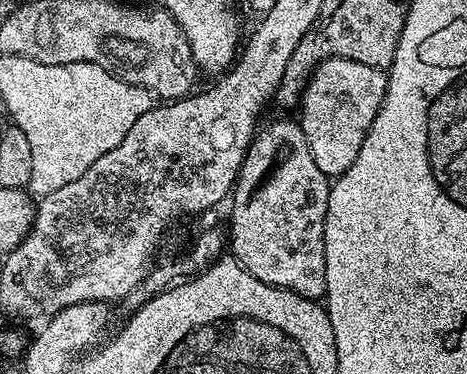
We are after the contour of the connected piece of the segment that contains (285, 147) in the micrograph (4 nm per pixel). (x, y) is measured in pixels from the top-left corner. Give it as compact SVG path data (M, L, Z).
M295 120L261 124L248 145L248 153L230 194L232 210L228 213L226 237L230 242L231 256L236 258L243 269L250 271L254 279L294 291L311 301L320 301L326 291L324 228L329 188L330 178L318 171L318 163L314 163L314 155L310 155L304 133Z

